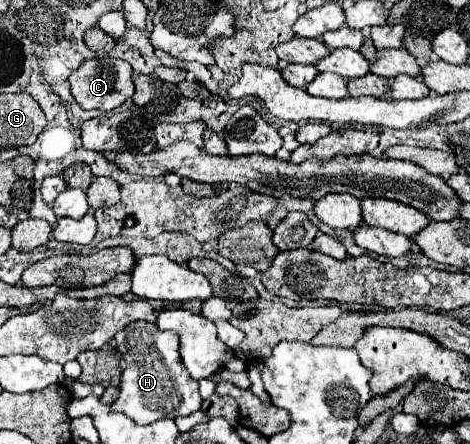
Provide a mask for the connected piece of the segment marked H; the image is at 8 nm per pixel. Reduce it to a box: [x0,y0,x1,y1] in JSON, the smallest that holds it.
[112,321,202,423]

